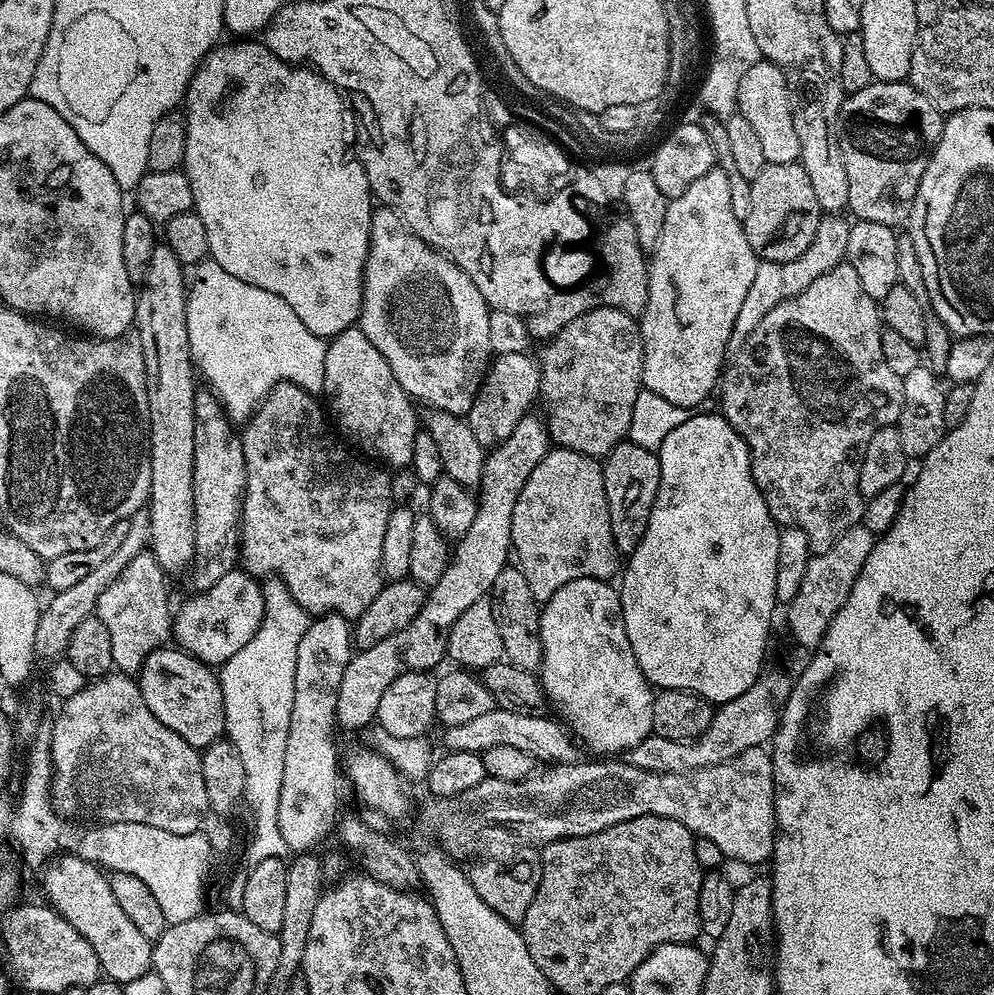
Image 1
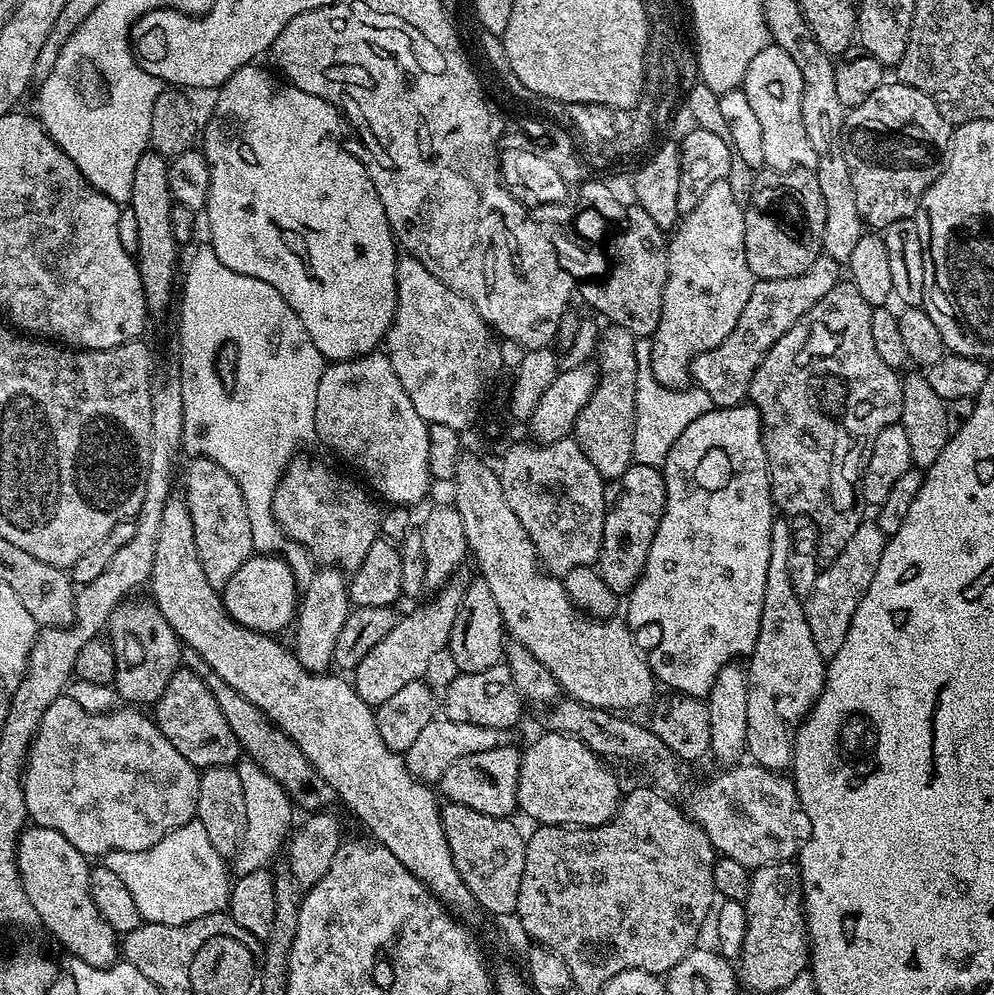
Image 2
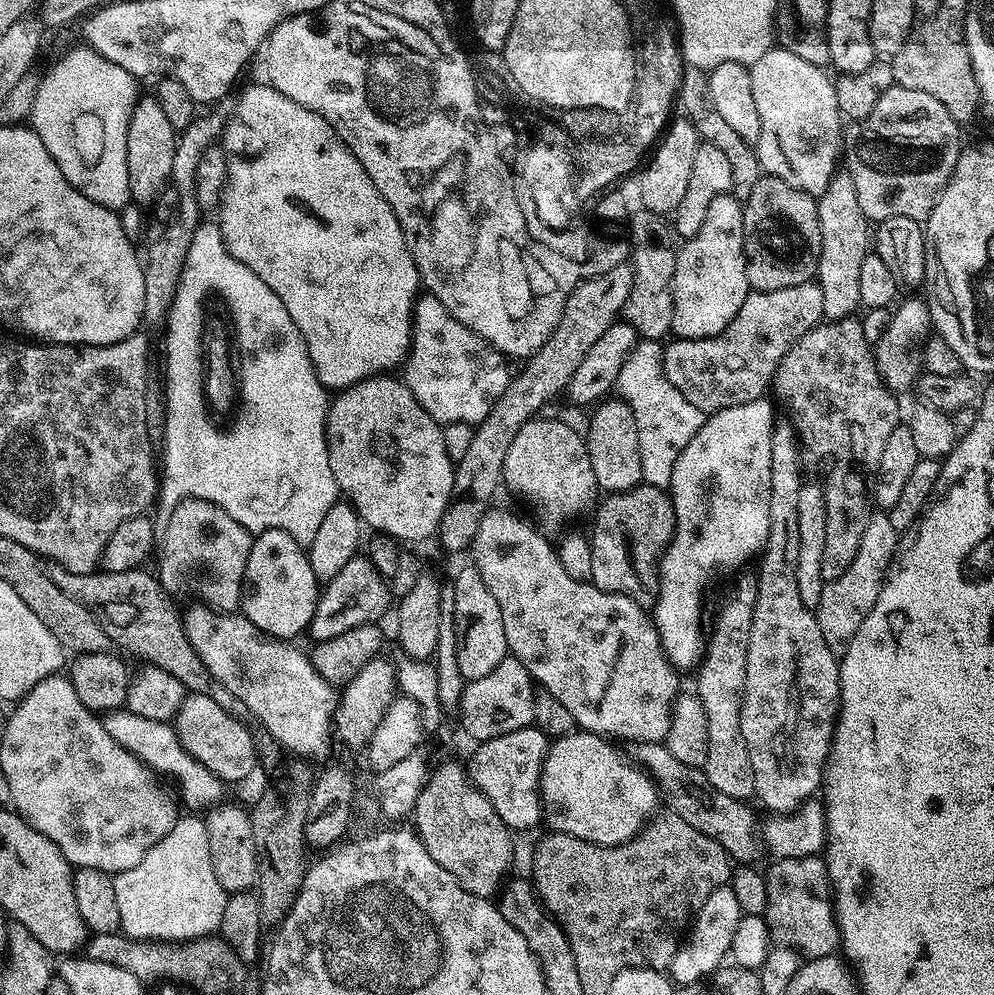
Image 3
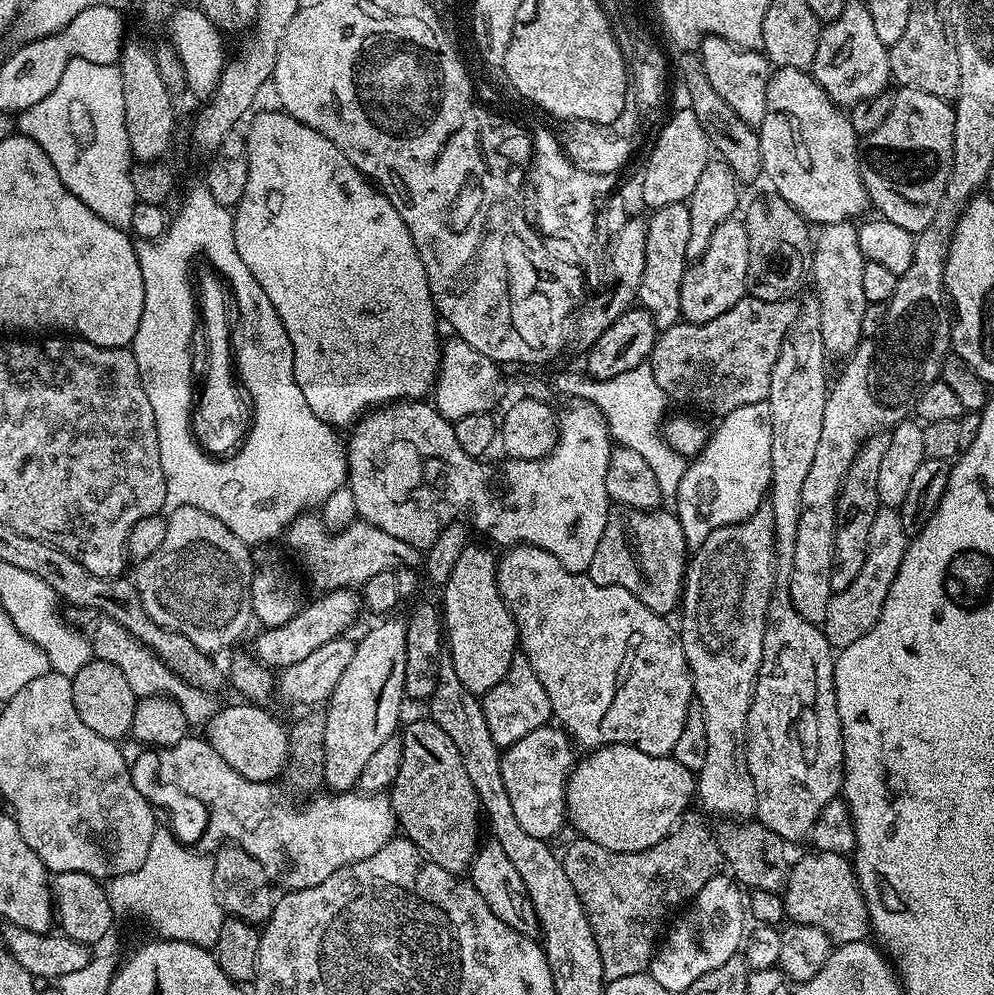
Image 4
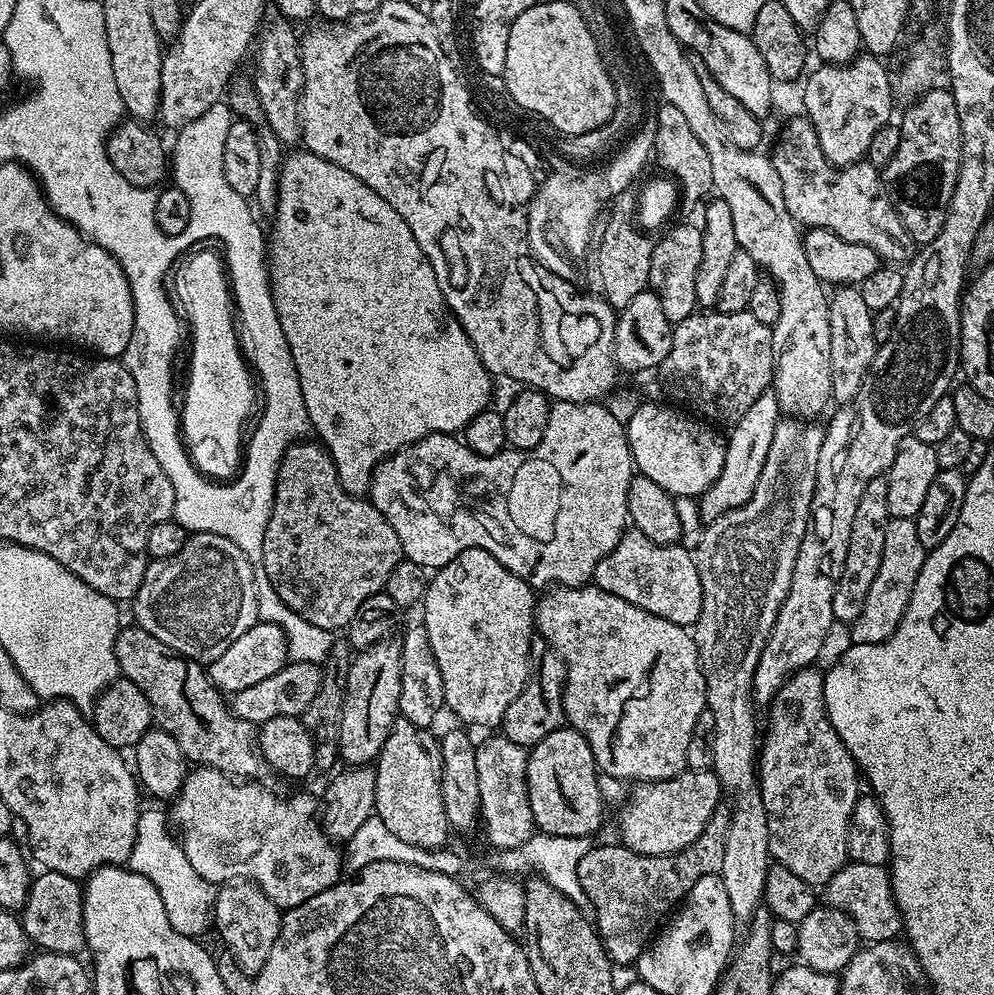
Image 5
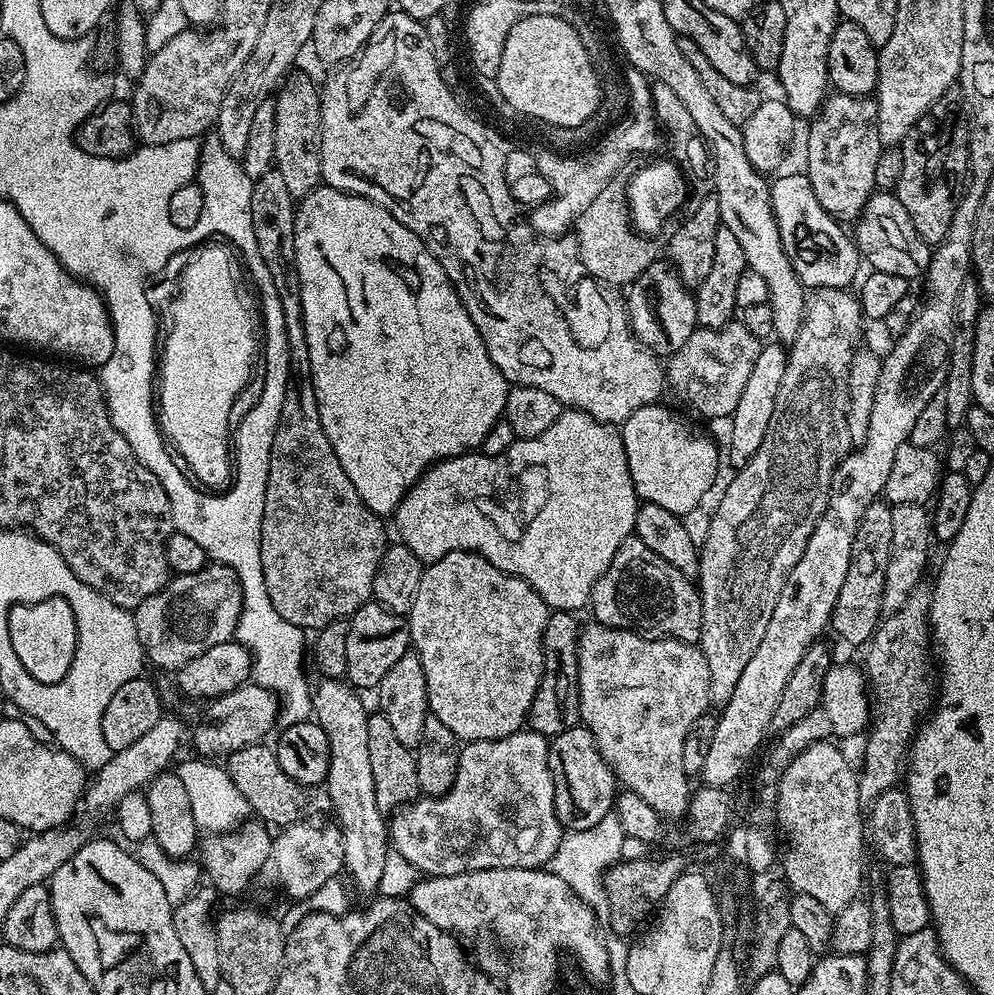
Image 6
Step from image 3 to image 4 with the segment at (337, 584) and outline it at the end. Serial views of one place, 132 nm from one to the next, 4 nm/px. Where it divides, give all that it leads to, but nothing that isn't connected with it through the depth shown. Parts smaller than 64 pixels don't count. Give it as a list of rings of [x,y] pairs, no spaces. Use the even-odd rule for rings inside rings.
[[[334,588],[320,594],[313,604],[305,603],[296,617],[277,628],[264,628],[256,636],[255,655],[267,667],[279,670],[286,666],[294,666],[294,662],[302,662],[313,650],[318,650],[326,642],[343,637],[344,632],[362,612],[362,596],[351,588]]]

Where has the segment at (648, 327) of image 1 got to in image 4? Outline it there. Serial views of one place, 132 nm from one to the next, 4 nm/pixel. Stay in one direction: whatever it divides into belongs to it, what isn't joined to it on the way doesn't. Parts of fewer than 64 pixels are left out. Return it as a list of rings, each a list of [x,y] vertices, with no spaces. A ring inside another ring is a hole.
[[[733,218],[722,222],[706,246],[706,254],[698,261],[689,263],[688,271],[682,278],[681,317],[689,324],[705,324],[718,314],[726,314],[746,295],[746,274],[750,258],[750,242],[743,219]]]

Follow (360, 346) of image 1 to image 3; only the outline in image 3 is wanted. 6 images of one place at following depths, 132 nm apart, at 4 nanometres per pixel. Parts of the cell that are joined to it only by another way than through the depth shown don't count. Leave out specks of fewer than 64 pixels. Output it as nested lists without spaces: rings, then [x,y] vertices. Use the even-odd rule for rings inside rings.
[[[381,374],[379,376],[371,376],[368,380],[359,380],[357,384],[351,384],[349,388],[339,389],[331,397],[328,406],[328,421],[324,423],[324,433],[328,439],[328,457],[330,458],[330,470],[334,470],[334,478],[336,479],[336,487],[341,493],[344,492],[347,503],[355,508],[356,515],[365,525],[368,524],[372,530],[376,532],[385,532],[388,536],[394,536],[401,542],[407,540],[424,540],[428,535],[435,533],[440,526],[440,519],[444,517],[444,511],[448,509],[450,502],[450,494],[454,486],[454,461],[446,454],[446,442],[444,441],[444,430],[441,425],[436,423],[436,419],[430,414],[426,414],[426,410],[422,410],[422,406],[414,398],[414,394],[408,389],[408,385],[403,379],[397,378],[392,374]]]

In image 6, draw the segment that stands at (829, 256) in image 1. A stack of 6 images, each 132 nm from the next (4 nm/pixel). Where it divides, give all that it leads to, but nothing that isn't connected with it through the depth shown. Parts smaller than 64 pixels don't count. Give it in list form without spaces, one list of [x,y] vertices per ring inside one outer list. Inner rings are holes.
[[[733,322],[721,328],[697,327],[696,331],[686,338],[682,350],[671,353],[666,360],[666,384],[673,388],[690,407],[712,420],[731,417],[738,406],[738,398],[742,398],[742,390],[746,390],[746,381],[754,371],[754,362],[758,362],[762,342],[750,330],[746,330],[743,322]]]

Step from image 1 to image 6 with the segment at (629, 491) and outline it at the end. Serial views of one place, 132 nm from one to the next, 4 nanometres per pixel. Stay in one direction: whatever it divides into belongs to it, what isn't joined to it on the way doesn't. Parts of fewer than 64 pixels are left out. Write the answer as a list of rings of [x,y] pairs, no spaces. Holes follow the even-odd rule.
[[[635,534],[628,536],[622,546],[618,546],[618,554],[614,554],[614,562],[598,578],[592,591],[590,609],[594,615],[595,623],[604,624],[608,628],[627,628],[635,630],[642,636],[649,638],[667,638],[681,640],[684,644],[696,644],[700,639],[702,630],[702,602],[700,589],[689,577],[684,576],[666,558],[658,558],[646,542],[639,540]]]

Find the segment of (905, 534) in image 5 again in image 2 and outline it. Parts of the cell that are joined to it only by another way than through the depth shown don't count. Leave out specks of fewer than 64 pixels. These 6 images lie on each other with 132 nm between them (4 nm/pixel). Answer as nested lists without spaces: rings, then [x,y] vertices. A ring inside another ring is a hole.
[[[865,519],[854,530],[850,542],[842,546],[842,554],[834,558],[834,562],[821,567],[818,578],[814,582],[814,590],[804,600],[806,622],[810,622],[810,635],[814,638],[814,646],[818,646],[818,654],[826,662],[838,654],[842,641],[850,630],[850,622],[858,602],[866,594],[870,582],[874,582],[874,570],[878,570],[878,562],[882,562],[886,537],[884,531],[876,525],[875,519]]]

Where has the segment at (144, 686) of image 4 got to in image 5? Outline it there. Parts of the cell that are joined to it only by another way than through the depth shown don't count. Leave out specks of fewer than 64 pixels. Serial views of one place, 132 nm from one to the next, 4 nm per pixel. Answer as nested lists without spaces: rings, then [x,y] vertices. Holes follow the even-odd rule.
[[[139,626],[121,627],[116,636],[116,657],[120,663],[120,676],[134,682],[152,707],[152,719],[155,727],[162,729],[182,750],[184,759],[193,765],[217,768],[233,778],[260,778],[266,772],[264,755],[260,753],[257,729],[249,720],[238,720],[230,711],[225,697],[212,684],[208,673],[197,660],[187,660],[166,642],[158,642],[154,634],[142,630]]]

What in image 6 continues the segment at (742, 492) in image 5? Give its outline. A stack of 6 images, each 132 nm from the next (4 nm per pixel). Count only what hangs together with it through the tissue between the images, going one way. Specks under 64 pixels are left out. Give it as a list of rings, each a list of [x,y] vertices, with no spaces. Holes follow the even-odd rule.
[[[768,342],[761,347],[758,362],[754,362],[754,371],[746,381],[746,390],[742,390],[742,398],[738,398],[738,406],[730,417],[732,433],[728,436],[728,460],[733,464],[733,469],[743,468],[746,462],[750,462],[750,458],[754,458],[754,454],[758,454],[758,446],[762,446],[762,438],[766,438],[766,430],[774,414],[774,402],[782,386],[782,374],[786,374],[787,361],[785,345]]]

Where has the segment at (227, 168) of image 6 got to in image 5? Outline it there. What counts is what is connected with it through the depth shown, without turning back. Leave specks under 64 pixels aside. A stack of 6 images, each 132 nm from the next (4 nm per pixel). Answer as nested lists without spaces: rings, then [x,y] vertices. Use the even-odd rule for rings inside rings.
[[[221,100],[210,106],[206,114],[184,124],[175,133],[176,146],[170,164],[171,171],[174,170],[173,183],[190,201],[191,220],[187,226],[196,232],[196,236],[219,235],[228,240],[232,232],[258,232],[263,229],[247,197],[231,189],[223,171],[223,149],[233,119],[229,105]]]

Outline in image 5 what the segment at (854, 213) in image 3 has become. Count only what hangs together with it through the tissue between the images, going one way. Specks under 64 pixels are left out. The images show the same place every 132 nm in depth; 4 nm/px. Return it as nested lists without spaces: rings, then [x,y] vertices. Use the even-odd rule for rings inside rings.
[[[840,286],[828,301],[830,314],[830,366],[832,367],[832,400],[837,405],[849,404],[858,394],[878,347],[874,338],[874,313],[866,306],[859,287]]]

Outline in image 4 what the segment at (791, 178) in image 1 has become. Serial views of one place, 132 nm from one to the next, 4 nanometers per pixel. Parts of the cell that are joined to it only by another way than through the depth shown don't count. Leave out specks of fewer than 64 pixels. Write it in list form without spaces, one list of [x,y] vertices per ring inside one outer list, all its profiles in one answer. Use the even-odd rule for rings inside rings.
[[[775,194],[769,196],[769,200],[754,201],[749,206],[748,213],[743,213],[742,216],[750,242],[746,292],[762,302],[778,302],[789,299],[793,295],[792,291],[806,280],[810,224],[794,206],[790,206],[790,202]]]

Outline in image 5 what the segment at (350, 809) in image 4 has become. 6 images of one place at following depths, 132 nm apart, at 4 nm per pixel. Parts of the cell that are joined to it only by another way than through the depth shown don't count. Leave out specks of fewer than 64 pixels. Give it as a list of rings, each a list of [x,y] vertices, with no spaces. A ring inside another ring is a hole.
[[[201,765],[185,776],[180,794],[172,806],[170,814],[180,824],[183,853],[190,866],[213,886],[222,886],[234,880],[250,880],[259,885],[277,908],[287,910],[329,889],[341,879],[343,855],[331,837],[325,835],[318,819],[317,799],[315,802],[308,794],[296,794],[284,799],[260,785],[260,782],[235,780],[217,768]]]

